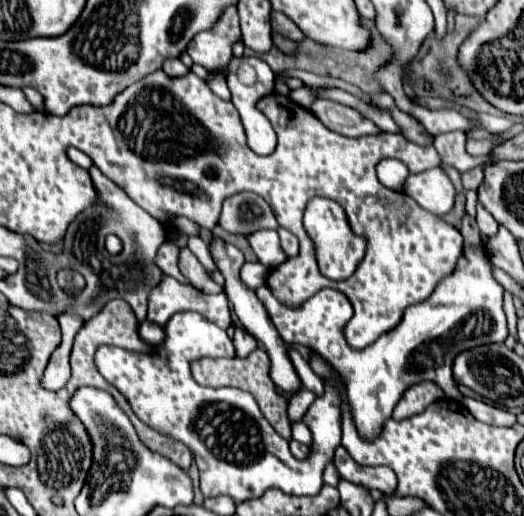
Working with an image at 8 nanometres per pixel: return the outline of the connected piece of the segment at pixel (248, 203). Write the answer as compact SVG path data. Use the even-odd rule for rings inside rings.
M238 193L224 201L218 221L226 231L252 233L258 229L278 229L278 221L270 205L256 193Z

